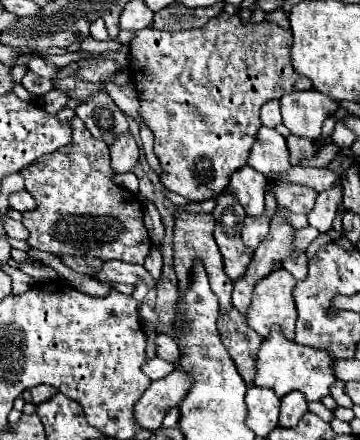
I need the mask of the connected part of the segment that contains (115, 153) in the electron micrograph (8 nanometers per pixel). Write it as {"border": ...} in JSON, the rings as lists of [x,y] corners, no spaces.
{"border":[[[132,133],[118,135],[110,143],[110,155],[112,155],[112,169],[116,173],[128,173],[138,163],[138,145],[132,137]]]}

